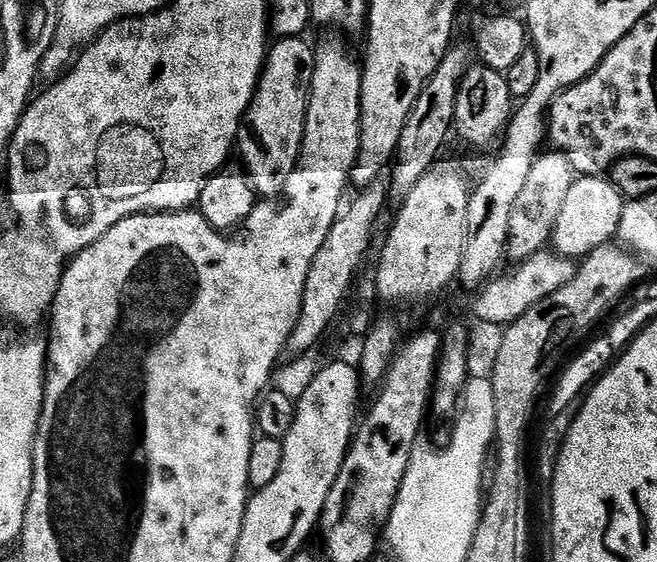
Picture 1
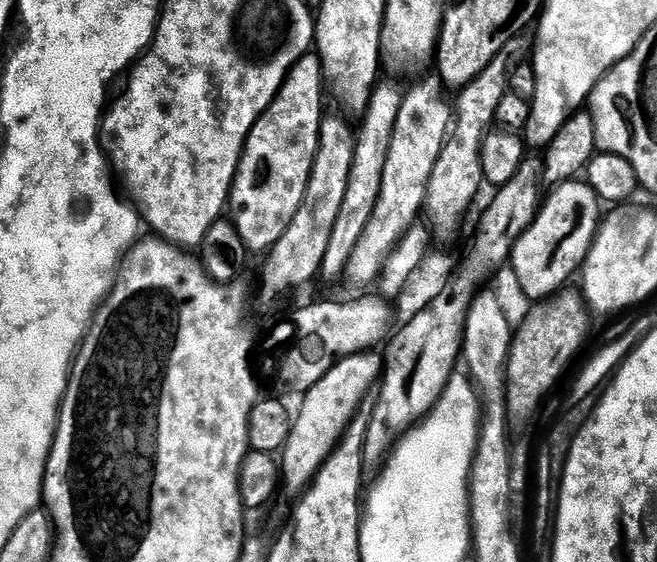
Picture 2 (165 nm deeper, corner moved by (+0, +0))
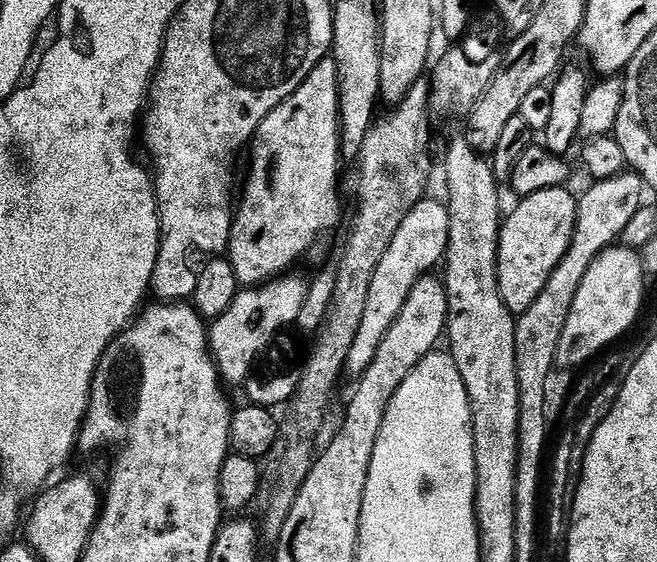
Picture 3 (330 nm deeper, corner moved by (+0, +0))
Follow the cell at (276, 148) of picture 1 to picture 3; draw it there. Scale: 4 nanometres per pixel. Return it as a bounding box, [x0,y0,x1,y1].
[226,59,340,286]

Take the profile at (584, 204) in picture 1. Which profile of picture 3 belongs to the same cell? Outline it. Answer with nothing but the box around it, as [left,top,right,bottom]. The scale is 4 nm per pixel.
[496,187,577,317]

